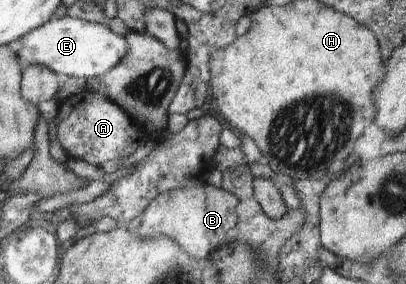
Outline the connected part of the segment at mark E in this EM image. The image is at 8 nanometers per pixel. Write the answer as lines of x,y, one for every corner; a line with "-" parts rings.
52,17
42,27
29,31
21,37
22,48
16,52
21,65
40,64
57,74
69,77
84,77
89,80
107,74
127,58
128,42
124,35
116,34
106,24
89,22
80,18

